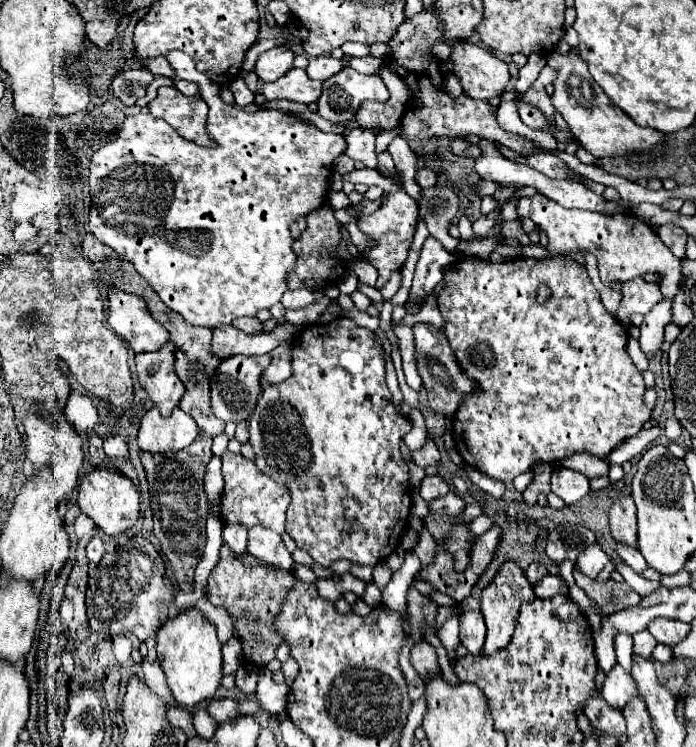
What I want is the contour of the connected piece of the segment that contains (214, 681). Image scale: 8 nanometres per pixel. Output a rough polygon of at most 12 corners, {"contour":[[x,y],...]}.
{"contour":[[197,607],[157,631],[157,659],[177,705],[211,701],[221,643]]}

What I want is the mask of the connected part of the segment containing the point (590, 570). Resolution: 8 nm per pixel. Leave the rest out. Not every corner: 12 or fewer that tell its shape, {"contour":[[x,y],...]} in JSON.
{"contour":[[599,543],[577,559],[587,577],[595,579],[611,559]]}

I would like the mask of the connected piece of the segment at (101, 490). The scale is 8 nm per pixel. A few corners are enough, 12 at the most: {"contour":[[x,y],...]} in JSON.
{"contour":[[121,471],[83,475],[77,505],[107,535],[139,517],[139,493]]}

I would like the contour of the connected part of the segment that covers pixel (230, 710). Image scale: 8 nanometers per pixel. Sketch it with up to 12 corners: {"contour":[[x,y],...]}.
{"contour":[[215,699],[207,711],[219,725],[241,715],[235,699]]}

